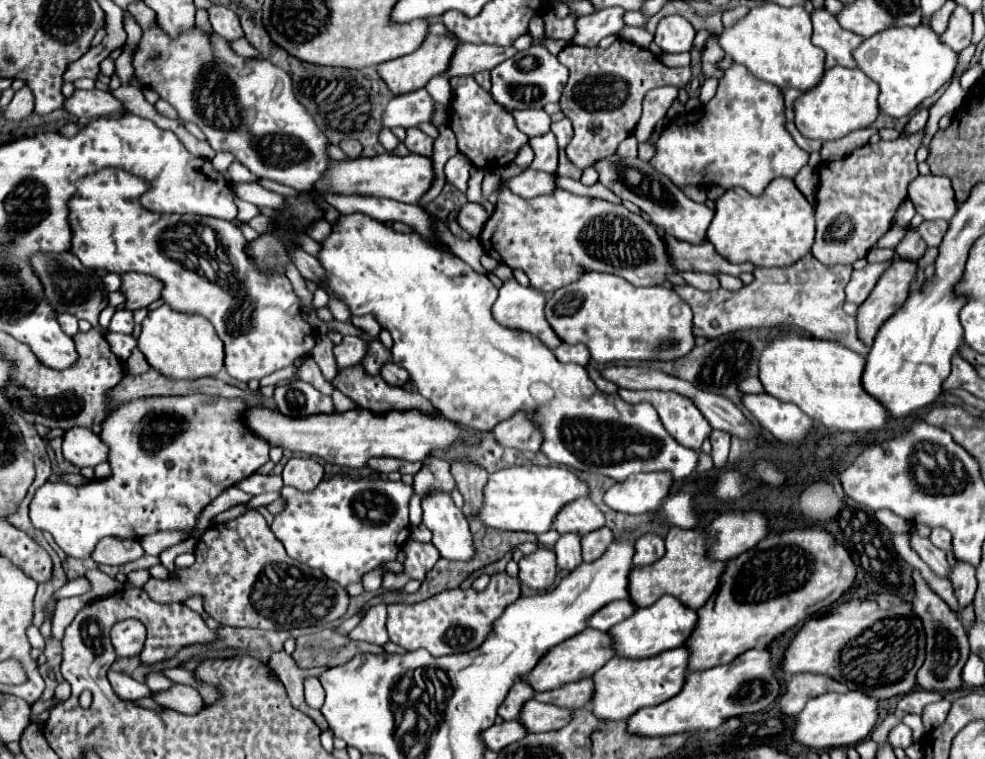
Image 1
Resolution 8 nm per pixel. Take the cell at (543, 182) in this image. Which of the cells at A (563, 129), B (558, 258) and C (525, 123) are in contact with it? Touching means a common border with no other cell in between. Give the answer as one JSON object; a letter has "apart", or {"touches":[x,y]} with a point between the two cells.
{"A":"apart","B":{"touches":[523,197]},"C":"apart"}

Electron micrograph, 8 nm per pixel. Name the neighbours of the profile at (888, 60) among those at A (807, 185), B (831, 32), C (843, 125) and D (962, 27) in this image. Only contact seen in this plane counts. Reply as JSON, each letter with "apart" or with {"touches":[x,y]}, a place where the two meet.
{"A":"apart","B":{"touches":[855,50]},"C":{"touches":[876,83]},"D":{"touches":[947,45]}}

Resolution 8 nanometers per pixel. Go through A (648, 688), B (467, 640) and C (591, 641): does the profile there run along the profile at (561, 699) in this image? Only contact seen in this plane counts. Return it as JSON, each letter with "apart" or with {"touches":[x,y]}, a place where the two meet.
{"A":{"touches":[593,690]},"B":"apart","C":{"touches":[564,684]}}

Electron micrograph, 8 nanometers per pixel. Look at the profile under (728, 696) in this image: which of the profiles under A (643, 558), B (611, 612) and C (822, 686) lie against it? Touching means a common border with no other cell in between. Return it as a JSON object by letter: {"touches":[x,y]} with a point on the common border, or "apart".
{"A":"apart","B":"apart","C":{"touches":[780,694]}}

